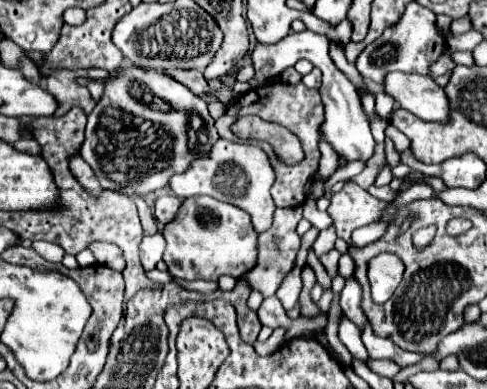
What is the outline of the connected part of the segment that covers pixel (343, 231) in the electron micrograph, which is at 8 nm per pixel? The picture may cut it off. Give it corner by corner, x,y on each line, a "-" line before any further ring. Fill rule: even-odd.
347,181
345,187
337,195
331,197
331,205
327,213
333,219
337,237
351,243
351,233
357,227
377,221
383,215
385,205
387,205
385,201
379,201
357,183

